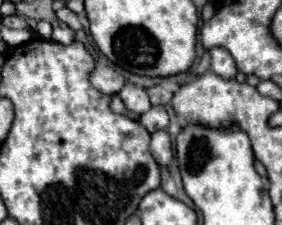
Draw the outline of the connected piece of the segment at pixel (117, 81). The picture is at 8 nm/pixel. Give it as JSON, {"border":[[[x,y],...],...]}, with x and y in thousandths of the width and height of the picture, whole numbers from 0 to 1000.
{"border":[[[348,293],[326,329],[319,329],[319,364],[340,400],[369,409],[369,418],[418,418],[433,400],[433,382],[447,373],[440,338],[426,320],[411,320],[390,293]]]}

